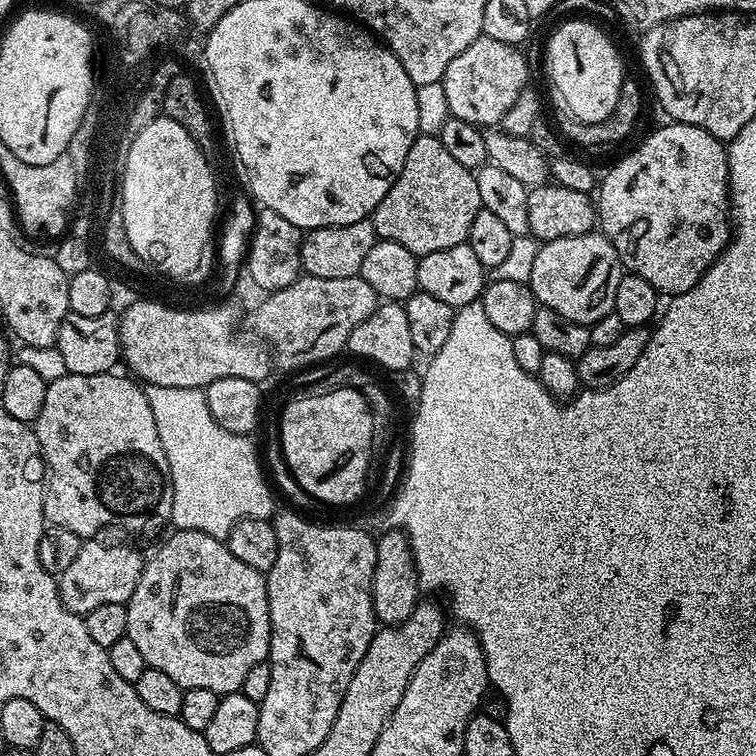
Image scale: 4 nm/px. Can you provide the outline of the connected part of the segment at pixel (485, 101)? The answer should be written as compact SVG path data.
M481 35L450 66L446 66L442 85L451 115L458 120L475 124L481 130L499 125L503 116L516 102L524 89L529 87L528 60L515 44L497 42Z

